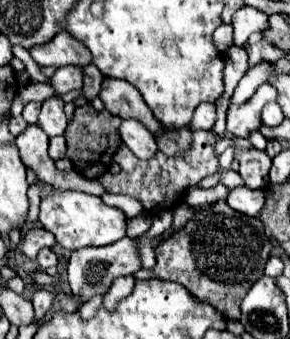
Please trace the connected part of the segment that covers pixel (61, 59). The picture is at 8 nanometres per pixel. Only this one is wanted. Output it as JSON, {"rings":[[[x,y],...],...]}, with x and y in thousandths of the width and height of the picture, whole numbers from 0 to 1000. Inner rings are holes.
{"rings":[[[231,88],[203,94],[176,124],[107,142],[107,165],[134,195],[300,195],[314,183],[314,153]]]}

